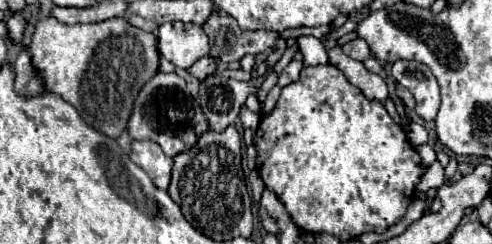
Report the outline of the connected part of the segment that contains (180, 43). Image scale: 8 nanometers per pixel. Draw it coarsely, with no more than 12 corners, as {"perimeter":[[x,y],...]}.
{"perimeter":[[164,23],[158,51],[176,67],[190,69],[210,51],[196,23]]}

